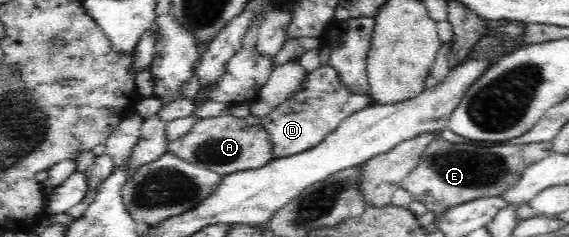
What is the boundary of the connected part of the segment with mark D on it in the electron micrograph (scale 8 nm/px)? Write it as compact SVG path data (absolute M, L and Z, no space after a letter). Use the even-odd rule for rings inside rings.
M322 65L309 72L307 81L294 98L274 108L260 121L262 131L271 145L272 161L296 157L318 147L334 130L338 129L343 120L368 104L371 104L370 96L350 94L338 80L336 69L332 65Z

